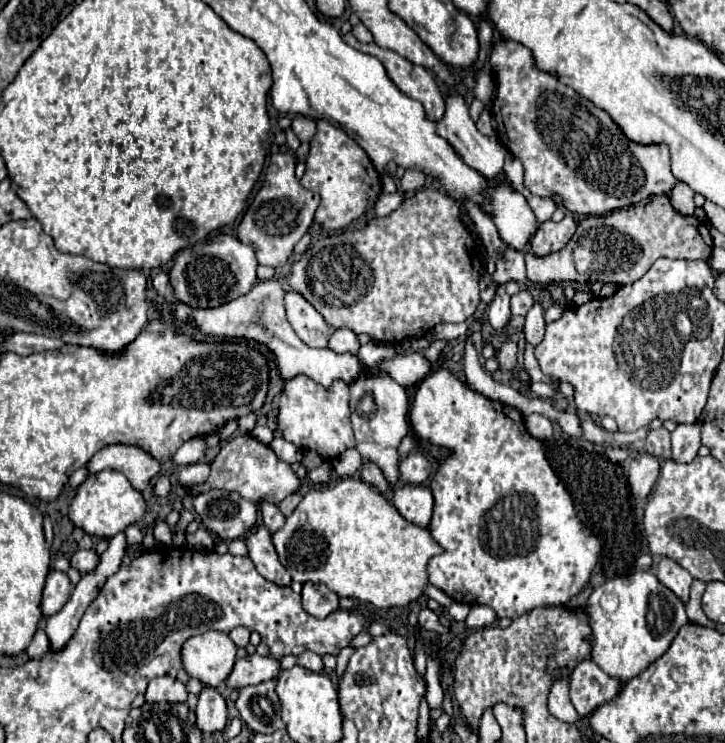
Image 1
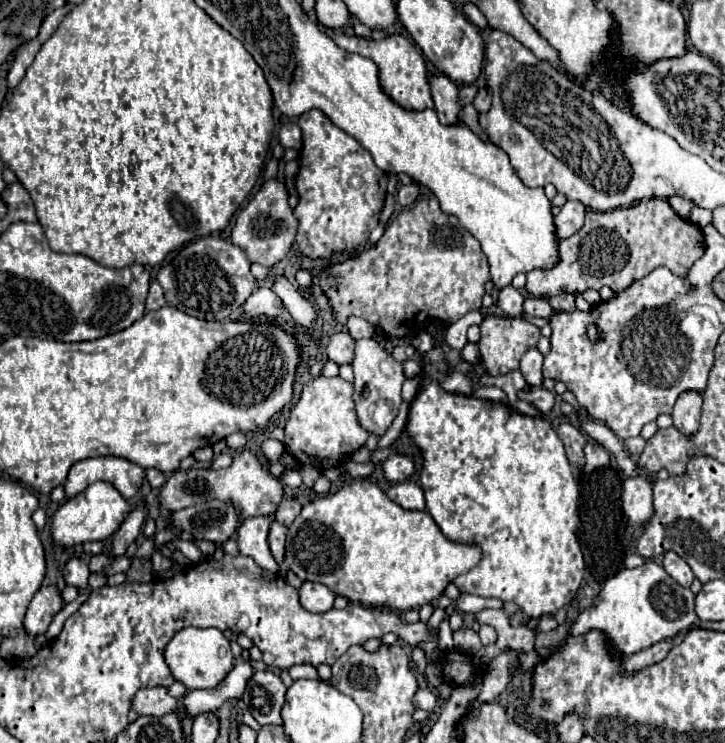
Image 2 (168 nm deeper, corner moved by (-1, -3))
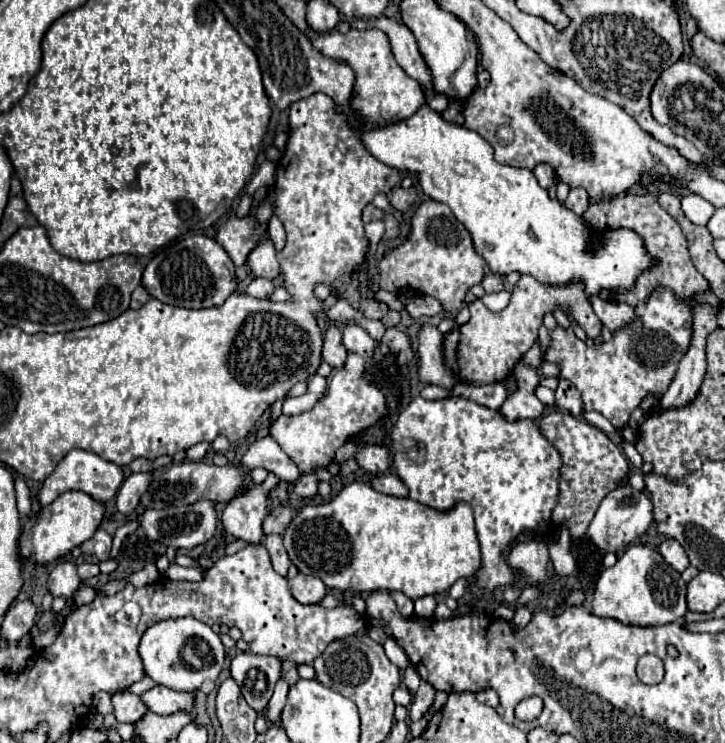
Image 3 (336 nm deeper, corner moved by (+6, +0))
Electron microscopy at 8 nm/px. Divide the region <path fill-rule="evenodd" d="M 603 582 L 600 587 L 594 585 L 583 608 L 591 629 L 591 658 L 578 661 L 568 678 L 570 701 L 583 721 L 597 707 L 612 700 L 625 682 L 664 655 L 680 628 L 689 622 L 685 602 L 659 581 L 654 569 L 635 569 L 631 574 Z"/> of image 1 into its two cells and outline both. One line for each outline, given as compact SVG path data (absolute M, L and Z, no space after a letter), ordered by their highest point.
M635 569L631 574L614 577L610 580L604 579L603 582L604 585L600 585L600 587L597 584L594 585L590 599L583 608L591 629L589 638L591 659L607 675L627 682L642 673L658 657L664 655L672 644L672 640L678 635L680 628L688 624L685 602L659 581L654 569L647 571Z
M591 658L578 661L568 680L570 701L583 721L625 686L617 677L604 673Z

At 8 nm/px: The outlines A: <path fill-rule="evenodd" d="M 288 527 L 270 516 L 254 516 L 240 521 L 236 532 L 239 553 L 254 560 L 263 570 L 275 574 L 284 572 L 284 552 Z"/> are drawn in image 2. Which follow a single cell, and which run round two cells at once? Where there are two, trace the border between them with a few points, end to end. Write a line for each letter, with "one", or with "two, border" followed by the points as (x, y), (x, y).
A: two, border (272, 518), (267, 530), (266, 540), (272, 556), (283, 566)

